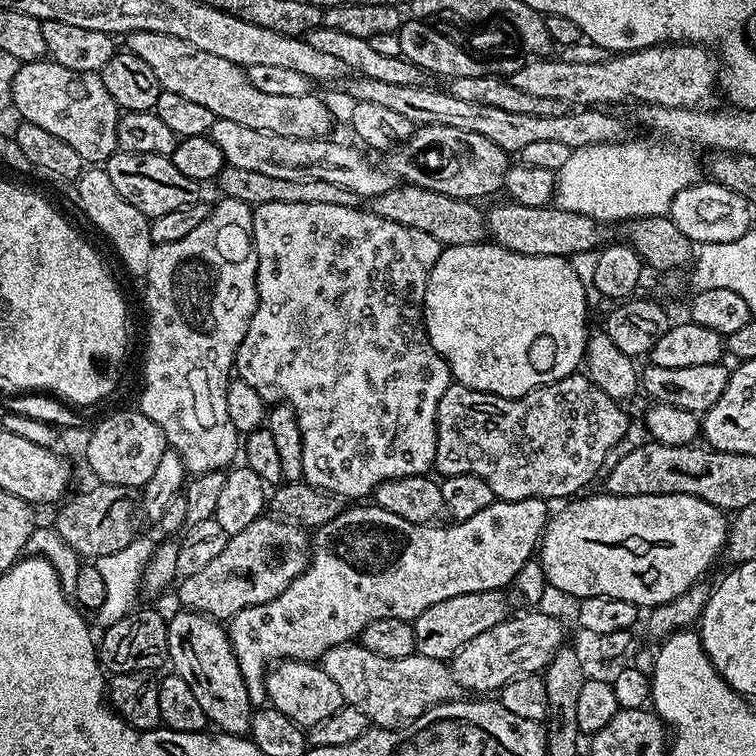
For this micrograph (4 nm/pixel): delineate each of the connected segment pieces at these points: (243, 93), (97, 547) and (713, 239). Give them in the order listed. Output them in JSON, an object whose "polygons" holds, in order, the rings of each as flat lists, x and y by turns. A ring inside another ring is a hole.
{"polygons":[[[130,32,126,40,127,51,142,58,142,62,154,70,154,78,163,91,182,94,182,98,199,102,218,120,239,122,242,126,250,126,250,130,266,130,286,138,318,140,331,133,328,131,332,128,332,112,319,100,319,95,286,98,262,94,262,90,250,82,245,69,234,62,226,62,226,58,218,58,218,54,206,54,206,50,198,50,198,46,170,34]],[[99,482,93,485,93,488,88,488,77,496,69,495,55,509,54,529,78,557,88,562,99,562,104,555,125,549,137,535,132,519,138,516,138,500,131,488]],[[697,182,689,188,678,190,678,194,674,194,671,206,667,208,667,218,672,220,674,226,689,241,700,246,708,243,732,242,746,235,753,227,753,209,748,201,726,186,715,182,707,183]]]}

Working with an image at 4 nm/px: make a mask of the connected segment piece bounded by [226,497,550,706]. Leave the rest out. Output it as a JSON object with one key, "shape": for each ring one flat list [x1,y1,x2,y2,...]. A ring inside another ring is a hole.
{"shape":[[497,499,472,518,449,523,449,528,436,528,435,523,406,522,406,518,398,518,398,514,390,514,390,510,382,510,372,502,361,504,364,504,361,508,345,507,338,518,330,518,330,522,311,533,308,567,278,594,278,598,270,598,270,602,258,606,246,606,227,621,228,637,253,705,265,703,270,662,316,662,334,646,355,641,360,631,378,618,402,618,411,622,422,610,434,606,434,602,446,602,446,598,458,594,507,589,507,584,509,587,515,581,525,562,533,559,550,515,547,499]]}

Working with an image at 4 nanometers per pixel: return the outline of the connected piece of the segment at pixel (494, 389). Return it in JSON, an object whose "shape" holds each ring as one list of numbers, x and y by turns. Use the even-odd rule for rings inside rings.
{"shape":[[493,242,454,246,453,248,445,247,441,251,440,257,434,262,426,282,424,328,428,331,428,340,434,346,434,350,448,364,451,379,455,383,466,386,473,392,489,392,495,396,513,400,519,396,525,396,527,392,533,392,535,388,540,388,544,384,552,384,555,380,573,375,581,367,584,359,584,347,590,335,590,327,588,328,588,292,589,289,578,278,575,263,562,256,540,257,515,253,514,250,504,249]]}

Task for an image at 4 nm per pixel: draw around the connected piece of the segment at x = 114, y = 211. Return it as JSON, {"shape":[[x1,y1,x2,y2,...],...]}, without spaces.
{"shape":[[88,166,80,174,80,179,75,181,74,188,80,195,80,208,84,216,112,243,118,259,124,263,124,268,132,276,147,277,150,266,150,254,154,247,150,238,149,217,142,214,122,194,118,194,114,182,110,182,110,174,107,167]]}

